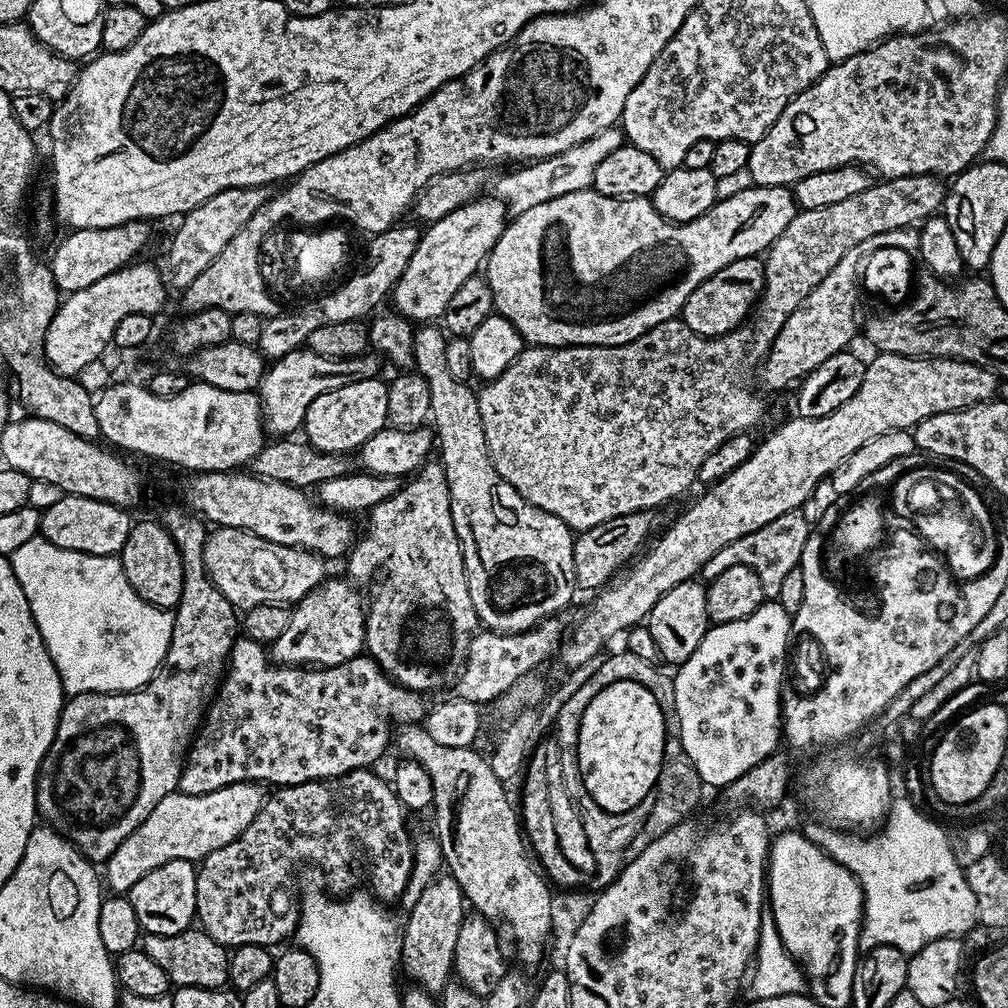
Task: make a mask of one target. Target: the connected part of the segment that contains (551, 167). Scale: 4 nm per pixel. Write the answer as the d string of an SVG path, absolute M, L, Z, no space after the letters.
M613 126L594 134L594 138L586 138L578 146L570 146L570 150L562 150L562 154L554 154L545 160L534 160L525 163L517 172L508 172L496 180L495 195L508 205L513 217L522 215L534 206L542 206L542 202L550 202L550 198L575 197L582 190L592 188L594 170L614 150L625 147L626 137L619 127Z

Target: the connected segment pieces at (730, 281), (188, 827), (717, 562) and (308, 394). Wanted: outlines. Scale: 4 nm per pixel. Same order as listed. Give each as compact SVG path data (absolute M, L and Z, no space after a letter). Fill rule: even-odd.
M747 256L741 260L730 262L730 266L722 266L718 274L706 278L686 298L682 319L694 334L699 336L725 336L739 328L748 319L755 303L764 290L764 265L755 256Z
M255 780L222 786L222 790L210 790L197 796L179 790L171 792L154 806L154 810L150 810L146 822L142 822L142 826L138 826L138 830L134 830L134 834L130 834L114 854L110 854L106 861L107 887L109 884L113 893L126 894L138 878L146 878L150 870L158 870L158 866L166 866L166 862L203 862L211 852L220 853L222 846L233 844L246 826L258 818L258 810L262 810L265 799L265 785Z
M803 511L782 514L782 518L774 518L774 522L766 522L766 526L730 542L730 546L722 546L722 550L718 550L718 554L714 554L710 562L706 562L702 573L703 579L710 582L718 578L718 574L730 570L730 566L750 566L750 570L754 570L754 574L758 574L762 582L765 597L779 597L776 595L783 590L788 575L791 572L793 575L799 569L804 547L810 542L808 528L810 521L804 517Z
M307 346L297 348L295 352L290 352L284 357L277 359L265 371L261 378L258 395L260 397L260 407L264 409L266 428L269 433L277 437L284 438L301 427L306 418L306 410L318 394L328 392L331 388L337 388L341 378L364 378L372 364L368 358L353 358L350 360L332 360L329 356L314 354ZM332 368L340 377L332 376Z

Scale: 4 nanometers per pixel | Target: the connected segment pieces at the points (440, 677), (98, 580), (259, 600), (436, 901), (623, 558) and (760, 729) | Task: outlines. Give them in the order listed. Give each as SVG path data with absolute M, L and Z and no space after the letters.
M425 463L411 479L401 483L393 496L371 508L366 519L368 529L353 543L346 563L347 575L357 585L365 584L368 587L364 626L367 655L377 660L393 680L414 692L427 694L447 684L448 687L455 685L464 673L472 638L478 631L478 617L470 596L462 546L454 530L450 490L443 464Z
M37 538L18 546L10 559L68 696L87 692L134 692L149 684L152 677L161 671L176 617L167 608L148 604L133 590L116 556L91 556L62 550L49 540Z
M213 527L204 542L204 568L208 571L208 578L236 610L247 610L259 604L295 605L296 601L324 583L326 579L324 564L326 564L325 557L318 556L314 552L270 542L240 528Z
M440 874L429 882L417 900L411 901L410 907L408 921L402 924L400 942L403 971L405 968L427 992L443 993L454 972L454 946L458 946L458 930L466 915L464 891L451 874Z
M652 510L622 514L610 522L602 522L590 530L579 533L575 537L576 545L574 546L574 566L576 567L577 585L581 589L603 589L613 579L611 576L623 564L629 563L628 565L631 565L641 555L645 545L649 543L648 535L651 534L652 527L656 524L656 515L657 513Z
M780 602L762 603L758 606L758 610L754 610L746 618L738 618L734 622L712 624L707 634L702 638L698 650L694 650L694 654L690 654L687 662L679 665L677 672L680 673L675 673L674 698L678 701L679 738L686 750L686 754L690 758L690 762L694 762L694 770L698 770L701 785L708 786L708 784L713 784L716 790L723 789L724 785L734 782L739 776L746 774L746 770L758 766L758 762L762 762L767 756L773 755L779 749L776 747L779 746L780 740L782 744L782 701L780 699L780 687L784 681L785 667L790 660L790 657L788 657L788 639L794 636L794 629L789 609L787 612L782 605L776 603Z

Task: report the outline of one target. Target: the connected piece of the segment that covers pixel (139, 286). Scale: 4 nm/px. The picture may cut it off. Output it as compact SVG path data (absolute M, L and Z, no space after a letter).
M132 262L128 264L127 267L122 267L117 269L116 272L111 272L107 274L104 278L99 278L98 282L91 283L86 289L78 290L77 292L67 293L60 301L60 308L54 314L54 318L50 322L50 330L46 330L46 342L44 343L44 353L48 359L48 363L51 364L52 368L56 372L61 372L64 376L74 376L79 377L81 370L84 366L89 366L90 362L101 359L105 354L104 347L109 347L112 344L112 335L114 330L118 326L118 322L122 322L122 318L126 318L126 314L146 314L147 316L152 316L156 314L156 311L164 304L164 288L166 289L166 281L162 275L161 269L156 268L152 264L138 264L139 262Z

